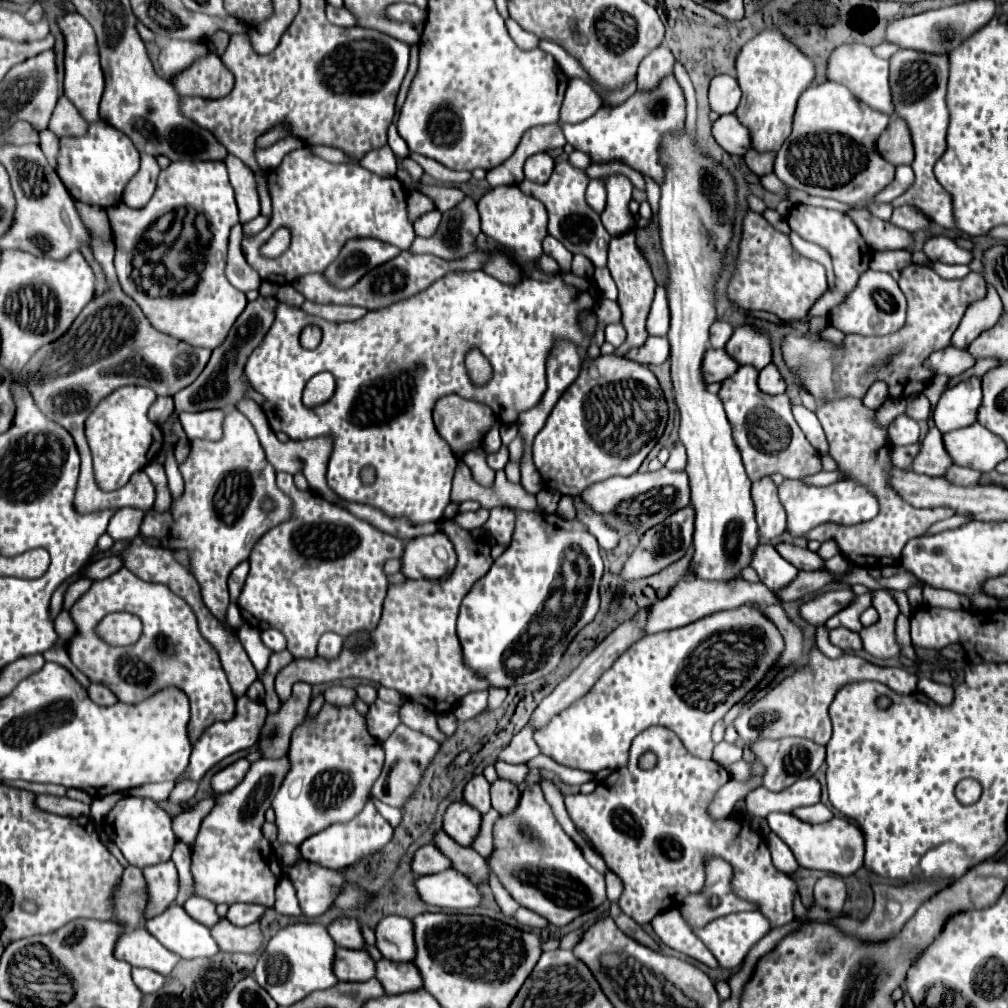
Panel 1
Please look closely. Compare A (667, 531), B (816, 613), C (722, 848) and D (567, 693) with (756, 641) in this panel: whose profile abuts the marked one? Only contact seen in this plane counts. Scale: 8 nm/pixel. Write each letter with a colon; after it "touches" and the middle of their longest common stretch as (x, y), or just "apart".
A: apart
B: apart
C: touches (673, 733)
D: touches (592, 685)

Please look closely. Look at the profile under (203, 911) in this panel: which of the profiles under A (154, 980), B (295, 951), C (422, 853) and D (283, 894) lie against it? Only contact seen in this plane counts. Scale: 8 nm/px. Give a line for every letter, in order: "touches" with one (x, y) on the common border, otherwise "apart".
A: apart
B: apart
C: apart
D: apart

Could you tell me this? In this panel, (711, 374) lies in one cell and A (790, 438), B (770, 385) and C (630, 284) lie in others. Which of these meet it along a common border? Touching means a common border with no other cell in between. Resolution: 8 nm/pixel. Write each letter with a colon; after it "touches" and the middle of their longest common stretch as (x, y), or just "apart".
A: touches (730, 375)
B: apart
C: apart

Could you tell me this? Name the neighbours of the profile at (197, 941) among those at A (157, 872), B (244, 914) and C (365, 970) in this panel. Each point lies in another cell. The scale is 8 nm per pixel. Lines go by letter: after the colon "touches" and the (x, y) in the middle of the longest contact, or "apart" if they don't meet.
A: touches (161, 912)
B: apart
C: apart

